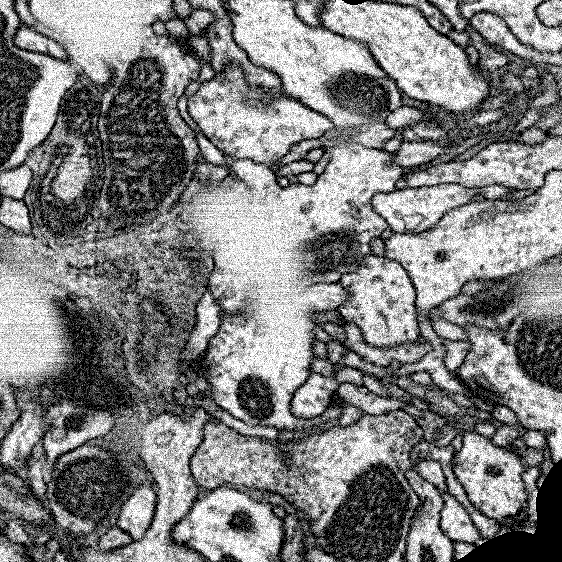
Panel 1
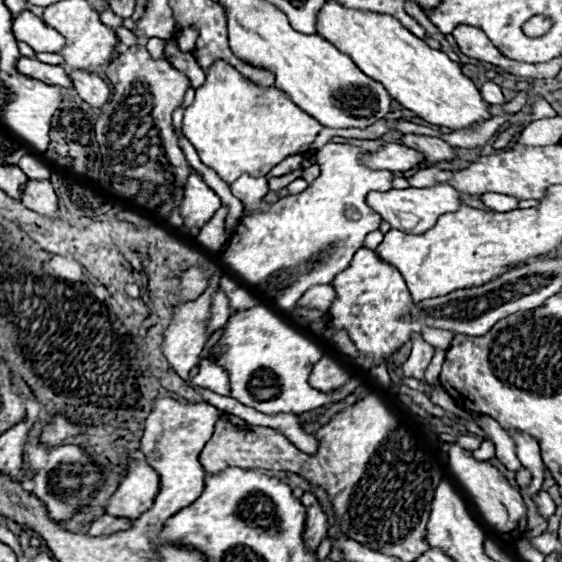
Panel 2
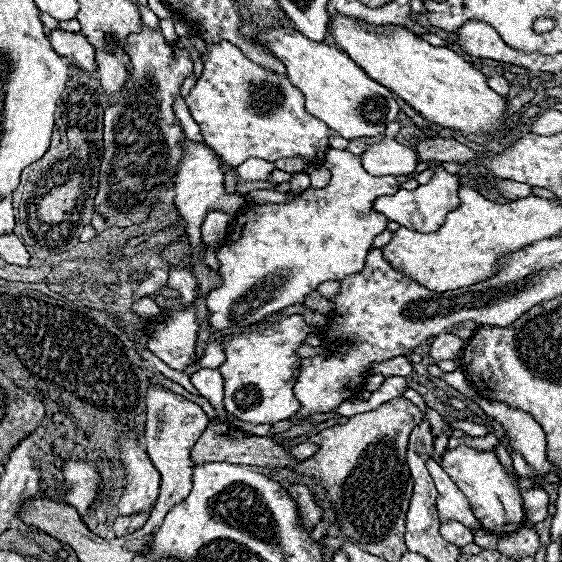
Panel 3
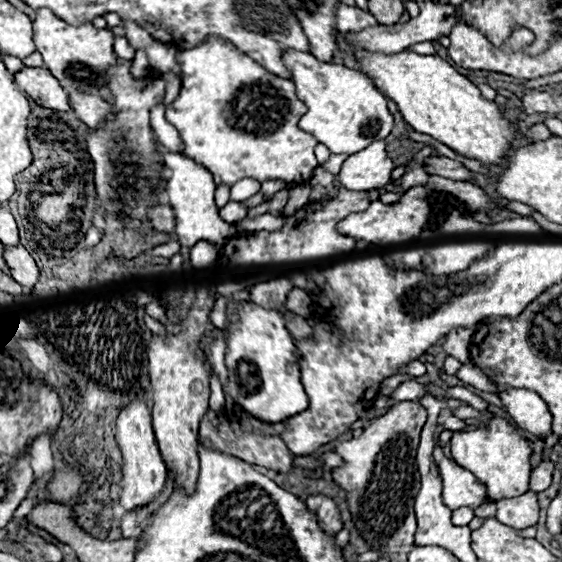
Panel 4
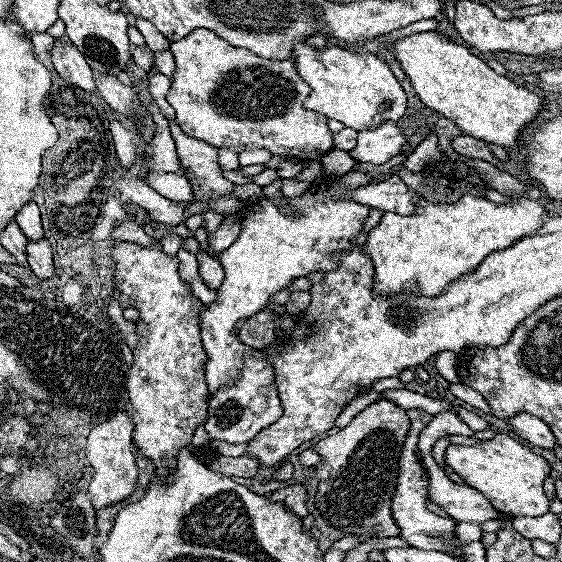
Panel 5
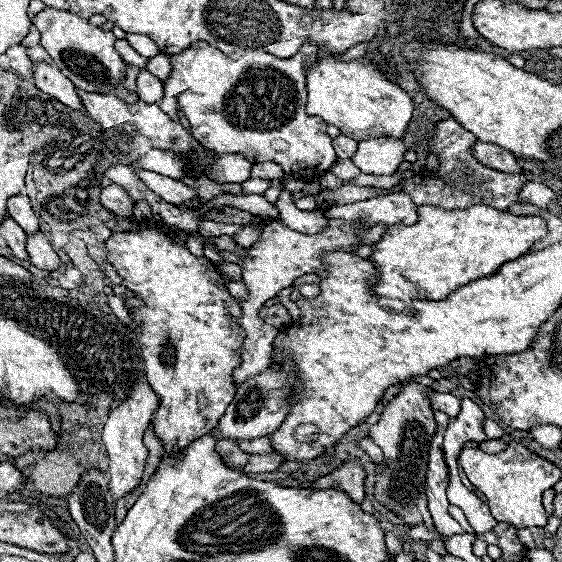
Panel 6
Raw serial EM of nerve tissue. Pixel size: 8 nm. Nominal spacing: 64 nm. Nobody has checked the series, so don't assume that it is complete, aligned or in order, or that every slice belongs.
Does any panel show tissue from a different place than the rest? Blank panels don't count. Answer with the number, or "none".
none

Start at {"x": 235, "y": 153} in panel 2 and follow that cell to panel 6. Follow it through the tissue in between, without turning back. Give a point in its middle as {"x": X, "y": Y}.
{"x": 239, "y": 100}

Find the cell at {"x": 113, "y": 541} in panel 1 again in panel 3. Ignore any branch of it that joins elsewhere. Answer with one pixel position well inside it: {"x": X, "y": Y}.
{"x": 123, "y": 526}

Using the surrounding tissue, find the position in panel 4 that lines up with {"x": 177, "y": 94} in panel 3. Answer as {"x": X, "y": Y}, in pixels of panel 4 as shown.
{"x": 160, "y": 113}

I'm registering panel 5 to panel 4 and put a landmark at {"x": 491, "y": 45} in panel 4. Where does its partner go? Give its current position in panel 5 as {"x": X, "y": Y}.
{"x": 506, "y": 26}

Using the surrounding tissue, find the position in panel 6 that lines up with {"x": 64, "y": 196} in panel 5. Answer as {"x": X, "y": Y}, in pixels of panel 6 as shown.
{"x": 54, "y": 182}

